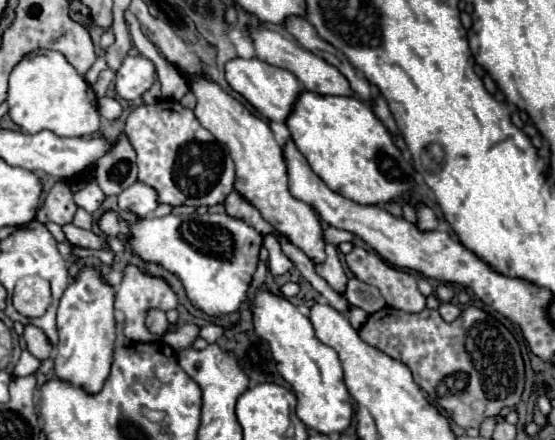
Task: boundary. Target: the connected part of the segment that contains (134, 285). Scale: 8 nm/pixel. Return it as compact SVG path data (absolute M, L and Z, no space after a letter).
M128 264L124 268L124 278L122 278L122 284L118 286L116 290L116 308L124 312L126 320L124 320L124 334L126 338L134 340L134 342L150 342L150 340L160 340L156 336L152 336L146 328L144 328L144 316L150 308L160 308L160 310L172 310L178 306L178 300L176 300L176 294L174 290L168 286L168 282L164 278L158 278L158 276L150 276L150 274L144 274L140 268Z

